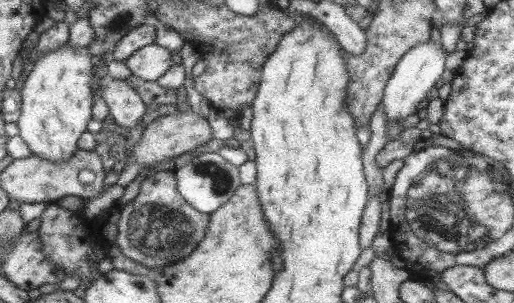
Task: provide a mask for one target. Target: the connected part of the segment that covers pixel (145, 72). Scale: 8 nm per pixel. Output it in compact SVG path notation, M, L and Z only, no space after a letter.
M155 43L135 51L124 63L133 76L149 82L157 82L174 65L171 51Z

